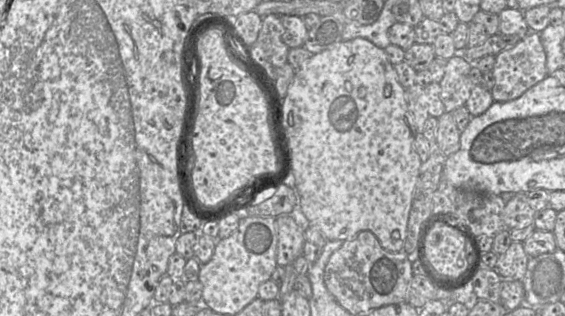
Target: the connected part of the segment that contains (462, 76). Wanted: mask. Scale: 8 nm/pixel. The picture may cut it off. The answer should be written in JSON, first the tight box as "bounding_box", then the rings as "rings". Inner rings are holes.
{"bounding_box":[439,56,475,112],"rings":[[[453,56],[447,60],[445,74],[439,82],[441,100],[447,112],[465,106],[472,88],[475,86],[469,73],[474,63],[461,56]]]}

